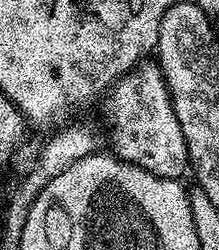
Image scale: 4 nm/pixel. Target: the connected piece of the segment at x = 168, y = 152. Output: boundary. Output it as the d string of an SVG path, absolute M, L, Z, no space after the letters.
M159 62L139 63L133 71L112 84L107 92L108 123L112 126L115 154L158 177L183 180L190 167L186 137L174 113L172 95Z

